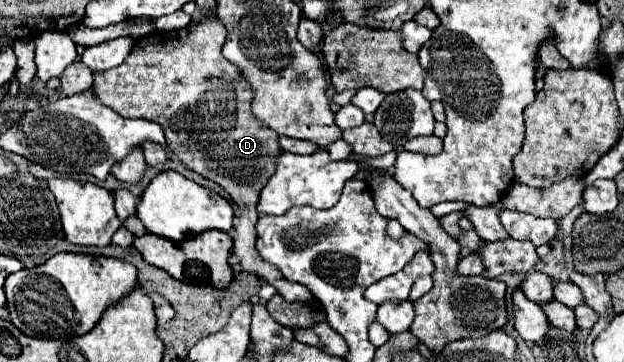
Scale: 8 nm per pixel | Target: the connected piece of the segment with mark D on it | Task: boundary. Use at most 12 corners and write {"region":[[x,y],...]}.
{"region":[[218,18],[154,32],[94,74],[102,104],[164,128],[180,162],[242,210],[246,272],[312,302],[256,252],[282,152]]}

